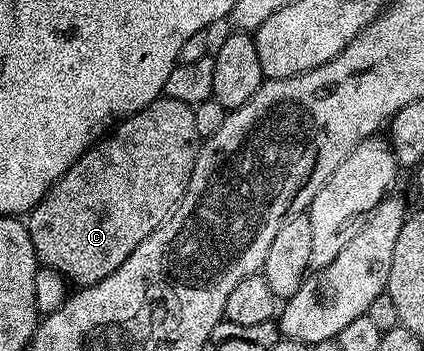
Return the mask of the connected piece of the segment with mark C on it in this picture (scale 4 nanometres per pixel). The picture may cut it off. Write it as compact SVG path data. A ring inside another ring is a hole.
M160 96L153 99L143 110L137 111L137 113L131 115L129 118L122 119L110 133L100 137L98 141L88 146L87 151L51 185L51 189L48 190L47 195L26 215L25 225L29 236L33 240L33 248L35 249L35 254L39 257L40 263L44 267L59 271L67 279L68 283L74 284L79 288L93 286L96 282L102 280L106 274L111 274L117 268L121 268L121 264L130 256L133 248L137 248L137 244L141 244L141 240L145 240L145 236L153 233L167 219L168 214L172 213L175 207L179 205L179 201L183 198L183 193L186 192L187 185L191 179L193 164L195 163L195 157L199 154L200 145L201 137L197 132L194 109L181 100L173 100L166 96Z

